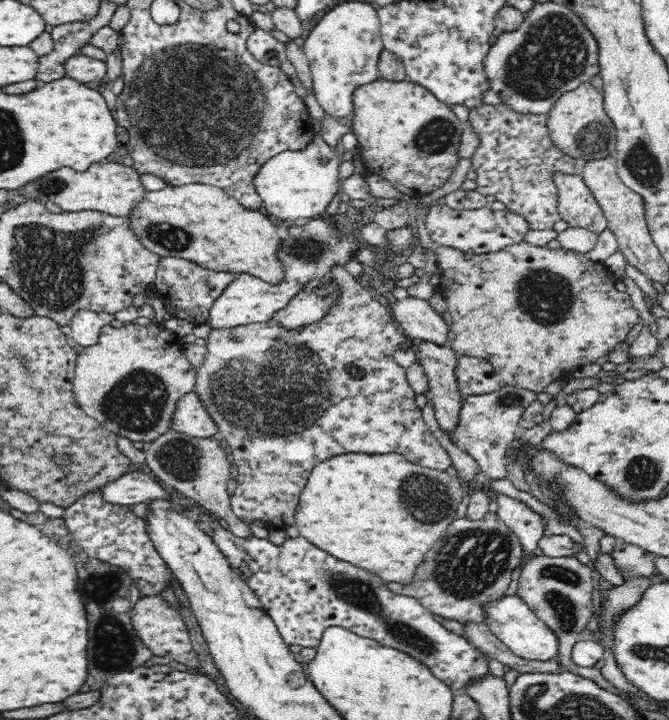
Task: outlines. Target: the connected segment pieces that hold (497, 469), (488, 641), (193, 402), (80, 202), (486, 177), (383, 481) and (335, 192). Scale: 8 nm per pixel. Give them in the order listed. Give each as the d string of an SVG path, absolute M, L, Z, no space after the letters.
M506 385L505 388L500 388L497 392L488 395L469 396L464 403L458 428L452 432L450 440L474 458L487 480L508 478L507 463L504 458L510 449L510 443L515 440L513 434L524 412L532 402L537 400L536 396L534 392Z
M466 624L467 639L490 658L500 661L520 673L544 672L562 674L562 663L550 660L540 662L516 657L513 652L488 628L488 624Z
M194 392L186 394L178 402L171 428L196 438L210 438L218 434L218 425Z
M117 162L106 164L92 164L86 172L76 172L72 168L62 168L38 180L38 186L30 186L24 194L46 198L55 202L66 212L80 212L95 210L112 216L128 217L130 212L144 200L147 190L141 180L141 174L133 166L126 166Z
M504 103L469 108L465 123L478 139L478 146L471 156L471 169L476 172L476 191L484 196L494 196L505 204L505 210L519 214L528 223L529 230L555 230L560 220L558 211L558 188L554 176L556 172L576 175L576 159L568 156L552 141L548 132L548 115L518 114Z
M394 452L382 455L340 455L314 468L308 486L302 489L296 508L296 528L308 542L322 548L324 552L330 552L338 560L374 572L382 581L410 584L426 552L456 520L464 493L465 483L459 478L445 470L424 468Z
M314 133L302 150L285 150L266 161L258 170L254 185L271 216L282 220L317 218L325 215L334 196L341 196L339 153L334 151L321 133Z

